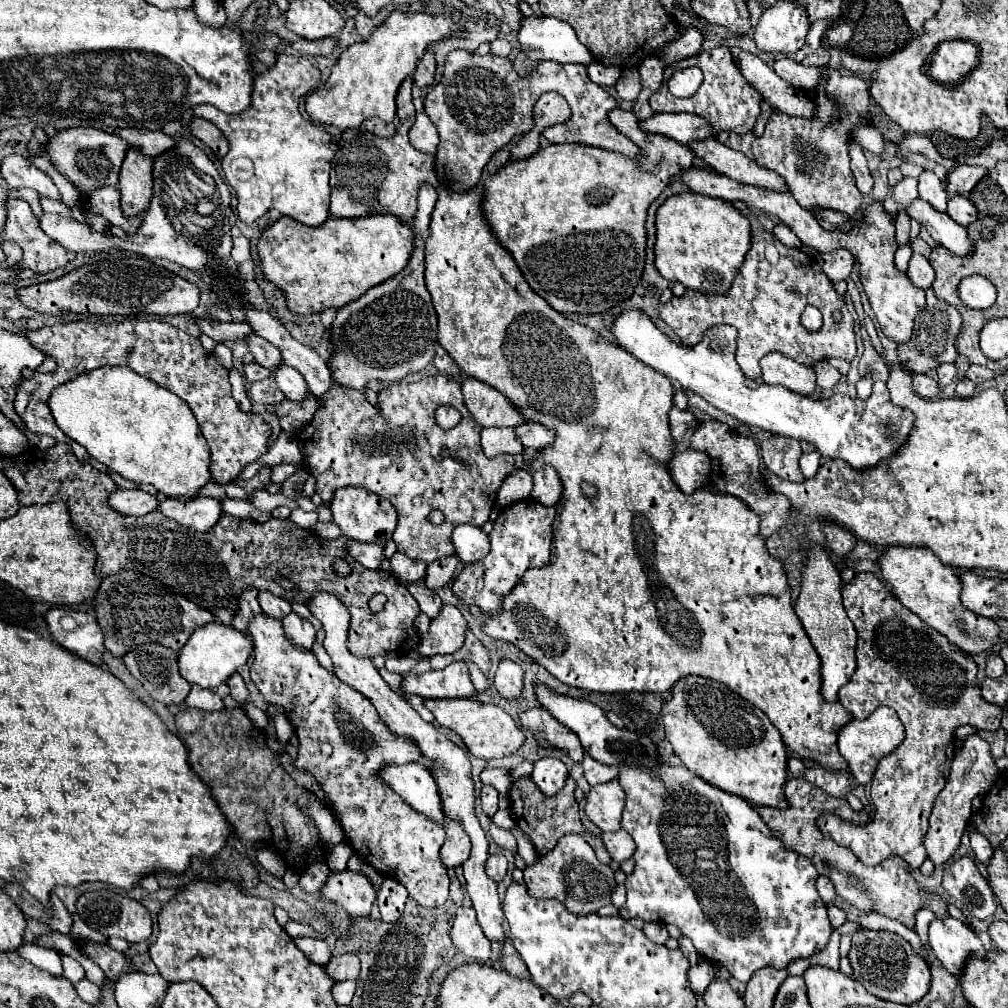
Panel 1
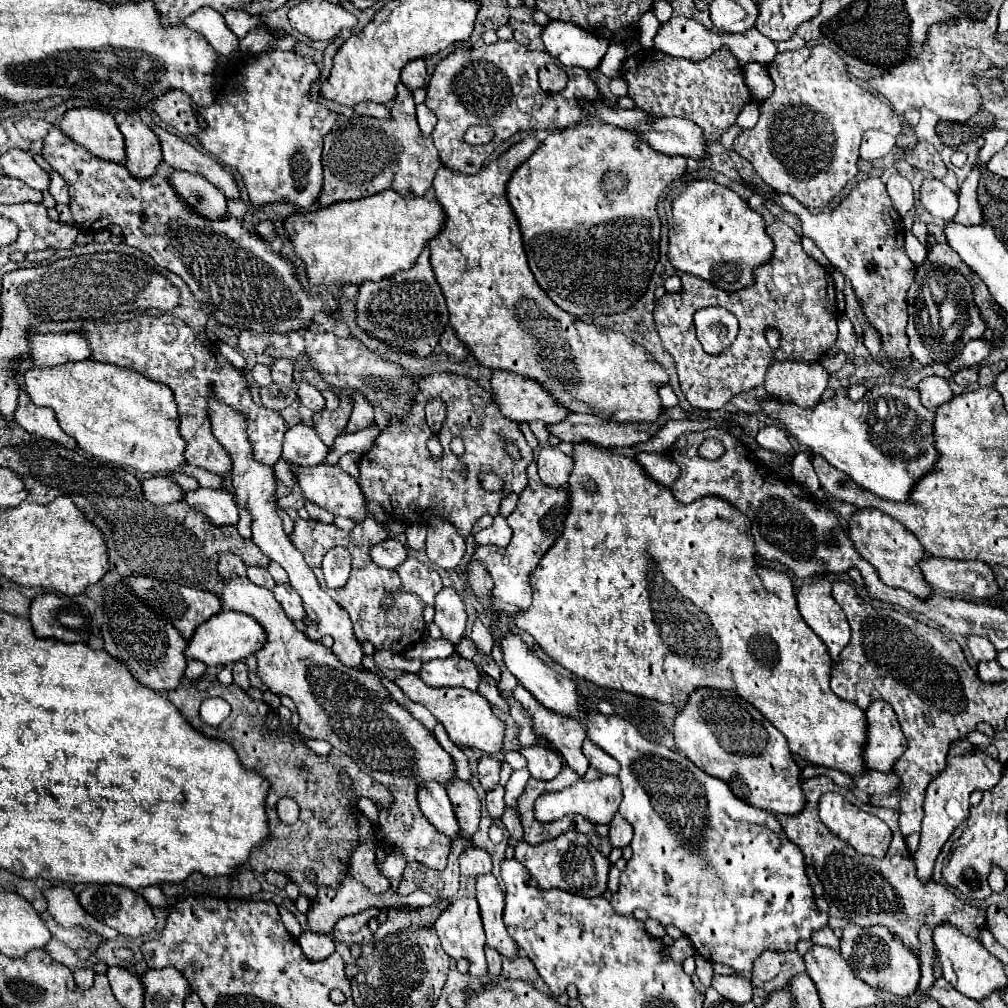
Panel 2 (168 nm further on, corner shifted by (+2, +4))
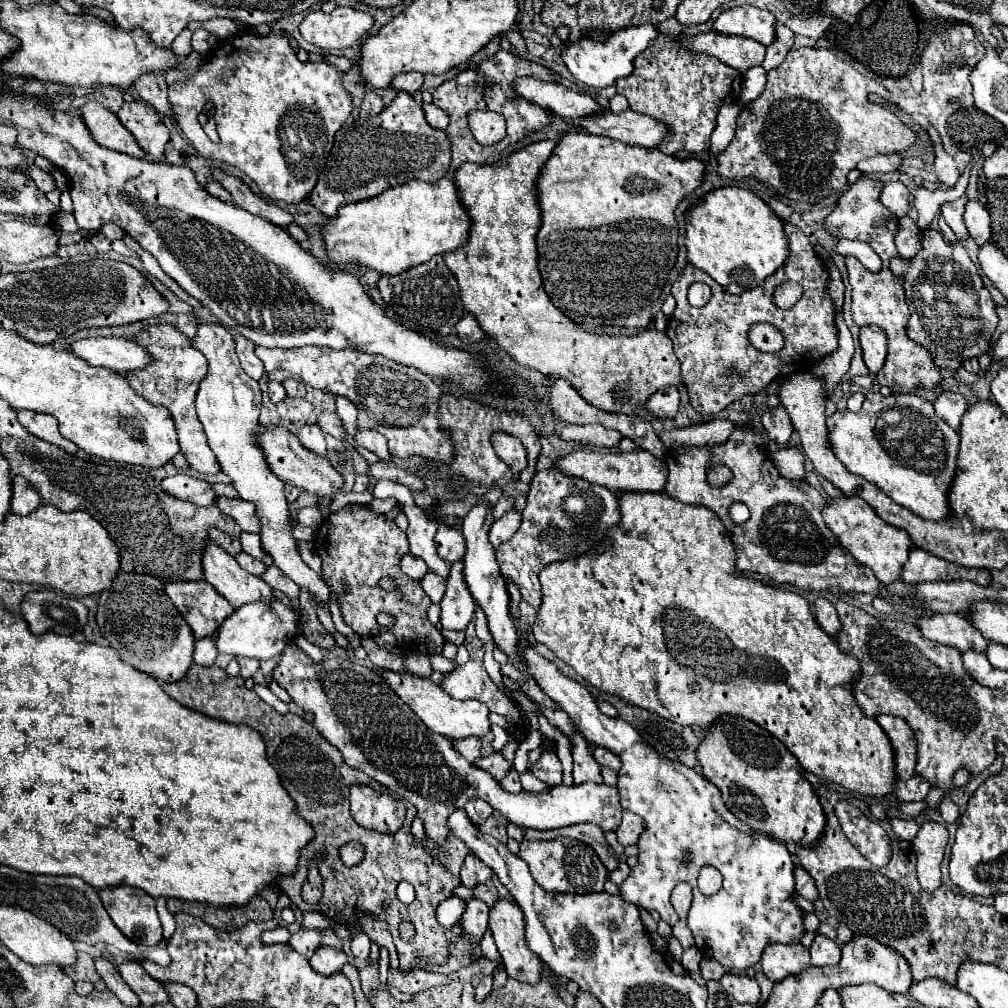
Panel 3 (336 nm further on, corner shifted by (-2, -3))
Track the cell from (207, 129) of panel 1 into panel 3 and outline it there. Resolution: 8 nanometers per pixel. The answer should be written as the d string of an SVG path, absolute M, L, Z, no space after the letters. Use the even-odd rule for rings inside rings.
M156 74L140 76L140 80L136 80L134 88L144 102L148 102L150 106L156 108L156 112L174 120L174 112L168 102L168 84L166 84L164 76L156 76Z

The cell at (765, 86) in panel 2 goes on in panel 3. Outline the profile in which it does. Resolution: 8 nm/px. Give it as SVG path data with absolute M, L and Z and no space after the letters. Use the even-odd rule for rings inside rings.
M754 66L752 70L748 70L744 74L744 82L742 82L742 96L740 100L744 104L754 102L766 88L766 70L762 66Z

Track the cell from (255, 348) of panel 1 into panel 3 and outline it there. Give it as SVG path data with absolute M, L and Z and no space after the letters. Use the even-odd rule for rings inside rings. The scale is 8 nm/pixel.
M288 378L288 380L284 380L282 384L284 384L284 388L286 388L286 394L288 394L288 396L296 396L296 398L304 398L304 394L306 394L306 388L304 388L304 384L302 384L300 380Z

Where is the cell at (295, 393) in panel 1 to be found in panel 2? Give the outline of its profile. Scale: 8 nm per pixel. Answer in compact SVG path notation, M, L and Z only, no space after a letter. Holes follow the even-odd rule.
M302 381L302 383L298 383L296 389L298 389L296 393L300 397L300 403L306 405L308 409L312 409L312 411L324 411L326 409L326 399L322 397L322 393L316 387Z

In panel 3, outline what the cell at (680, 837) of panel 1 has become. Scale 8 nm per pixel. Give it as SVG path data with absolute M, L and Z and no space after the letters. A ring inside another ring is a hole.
M522 646L524 660L530 664L528 672L538 680L540 688L572 718L574 726L582 732L582 736L592 744L592 746L602 746L612 750L616 756L622 760L622 768L618 772L618 790L620 790L620 802L622 808L640 816L644 820L644 832L640 834L638 840L638 864L632 868L630 876L624 880L620 886L620 896L628 904L634 904L636 908L644 910L656 910L660 918L674 926L678 922L678 914L674 912L670 904L670 894L678 882L688 882L694 892L694 900L688 912L688 928L694 934L696 948L708 956L720 962L724 968L736 968L736 970L746 970L750 966L756 966L760 962L762 950L766 944L798 944L800 938L804 936L804 910L794 904L796 896L796 880L794 880L794 862L792 856L782 840L774 840L772 836L766 836L762 832L742 832L740 828L748 828L748 824L740 822L724 804L720 790L716 784L706 780L700 772L694 768L688 768L680 762L662 758L656 750L652 750L648 744L640 740L640 734L622 718L610 718L602 714L596 706L596 700L590 696L590 692L562 676L558 668L542 658L532 646ZM702 866L714 866L716 870L722 872L724 884L722 888L712 894L704 896L700 894L696 886L696 878Z

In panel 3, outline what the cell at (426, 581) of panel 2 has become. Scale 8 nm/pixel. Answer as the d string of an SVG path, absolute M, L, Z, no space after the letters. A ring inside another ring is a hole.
M428 570L428 572L426 572L426 576L420 580L420 584L422 584L424 592L430 596L432 604L438 604L438 602L442 600L444 590L446 590L446 580L444 580L442 576L438 576L436 572Z

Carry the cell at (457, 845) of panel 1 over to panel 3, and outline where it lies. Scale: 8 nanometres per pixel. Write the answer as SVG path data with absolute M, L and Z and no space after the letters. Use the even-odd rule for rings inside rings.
M478 798L468 800L464 810L466 810L466 814L468 814L468 818L472 820L474 826L480 826L492 814L492 808L484 800L478 800Z

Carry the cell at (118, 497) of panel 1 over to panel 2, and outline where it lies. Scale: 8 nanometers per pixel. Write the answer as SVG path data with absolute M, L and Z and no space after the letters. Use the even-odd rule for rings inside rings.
M156 475L142 481L144 497L148 497L156 505L168 505L184 499L184 489L170 479L168 475Z

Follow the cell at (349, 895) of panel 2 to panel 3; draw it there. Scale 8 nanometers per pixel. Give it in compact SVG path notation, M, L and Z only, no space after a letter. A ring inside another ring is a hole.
M302 928L296 934L292 934L292 938L290 938L288 944L298 954L302 954L304 958L310 958L312 952L320 946L322 938L324 938L324 930L318 930L318 928Z

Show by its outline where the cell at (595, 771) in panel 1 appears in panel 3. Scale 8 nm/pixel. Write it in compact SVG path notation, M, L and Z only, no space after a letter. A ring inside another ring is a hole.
M596 746L592 754L594 754L594 760L596 760L600 766L608 766L608 768L612 768L612 770L620 770L620 758L618 758L614 752Z

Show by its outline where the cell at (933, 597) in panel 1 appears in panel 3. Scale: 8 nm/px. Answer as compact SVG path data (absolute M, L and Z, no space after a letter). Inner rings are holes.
M852 496L852 498L838 498L838 500L830 500L826 510L824 510L824 520L828 524L828 528L836 534L836 538L840 540L840 544L852 552L852 556L872 568L872 572L876 574L876 578L882 584L894 584L900 582L902 578L902 568L908 562L908 554L912 550L912 540L908 536L906 530L900 530L896 526L886 524L864 500Z

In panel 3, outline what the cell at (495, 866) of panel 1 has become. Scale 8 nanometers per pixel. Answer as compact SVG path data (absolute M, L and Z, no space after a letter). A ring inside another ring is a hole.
M468 854L466 860L464 860L464 868L462 868L462 872L460 872L460 880L462 880L464 886L474 888L474 886L484 884L486 880L490 880L492 874L494 874L494 872L492 872L480 858Z

